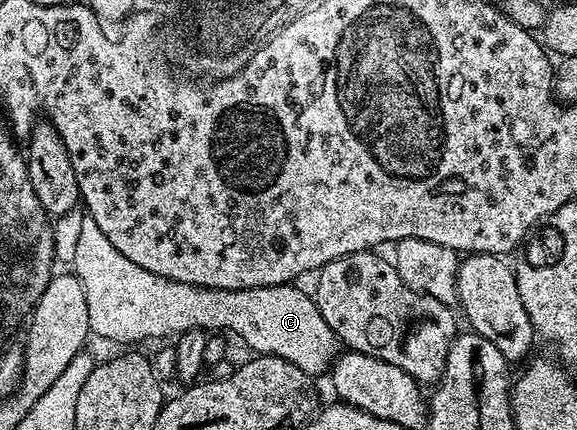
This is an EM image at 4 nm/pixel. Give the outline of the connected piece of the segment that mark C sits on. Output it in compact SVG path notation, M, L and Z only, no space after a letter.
M89 217L83 218L83 223L78 227L78 236L72 244L72 251L78 255L78 266L72 269L80 281L80 285L84 285L84 301L88 301L88 325L91 332L95 336L99 335L102 339L107 339L110 343L130 343L126 345L138 345L134 343L142 343L145 339L160 339L158 341L170 341L179 336L183 331L204 331L207 333L220 333L216 331L230 331L238 335L238 339L253 354L268 355L280 357L282 360L290 361L296 365L298 369L302 369L311 377L319 377L327 372L329 365L334 361L338 353L338 342L332 329L324 321L324 317L320 316L319 307L316 305L313 296L298 288L297 284L282 284L280 286L260 286L256 289L208 289L207 287L197 287L196 285L188 285L180 281L172 281L168 277L156 277L156 273L148 273L148 269L140 269L140 265L135 265L132 261L128 261L128 257L124 257L124 253L120 253L116 246L112 245L112 241L108 241L108 237L104 237L104 233L100 233L100 225L96 225L96 221L92 221Z

